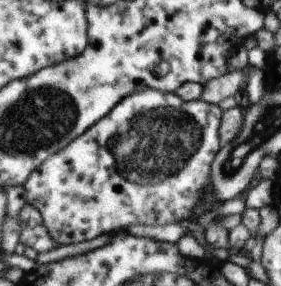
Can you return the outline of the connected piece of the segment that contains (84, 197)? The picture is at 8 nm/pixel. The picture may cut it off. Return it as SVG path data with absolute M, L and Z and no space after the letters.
M144 88L140 92L128 95L118 106L115 106L115 109L108 115L108 119L100 119L98 123L95 123L96 127L92 126L92 131L84 131L84 135L80 135L80 139L73 139L62 151L58 151L56 155L48 158L38 170L32 171L27 182L23 185L26 201L42 215L44 225L56 246L89 241L94 237L104 235L104 233L110 234L116 229L132 225L168 225L184 221L184 219L188 220L188 217L192 215L190 211L194 209L194 205L198 201L204 201L202 191L210 179L210 163L212 163L212 159L218 157L220 151L221 141L218 141L218 127L222 127L220 113L222 111L218 105L210 105L207 100L203 100L201 97L198 100L186 101L176 93L164 93L158 89L150 88Z

